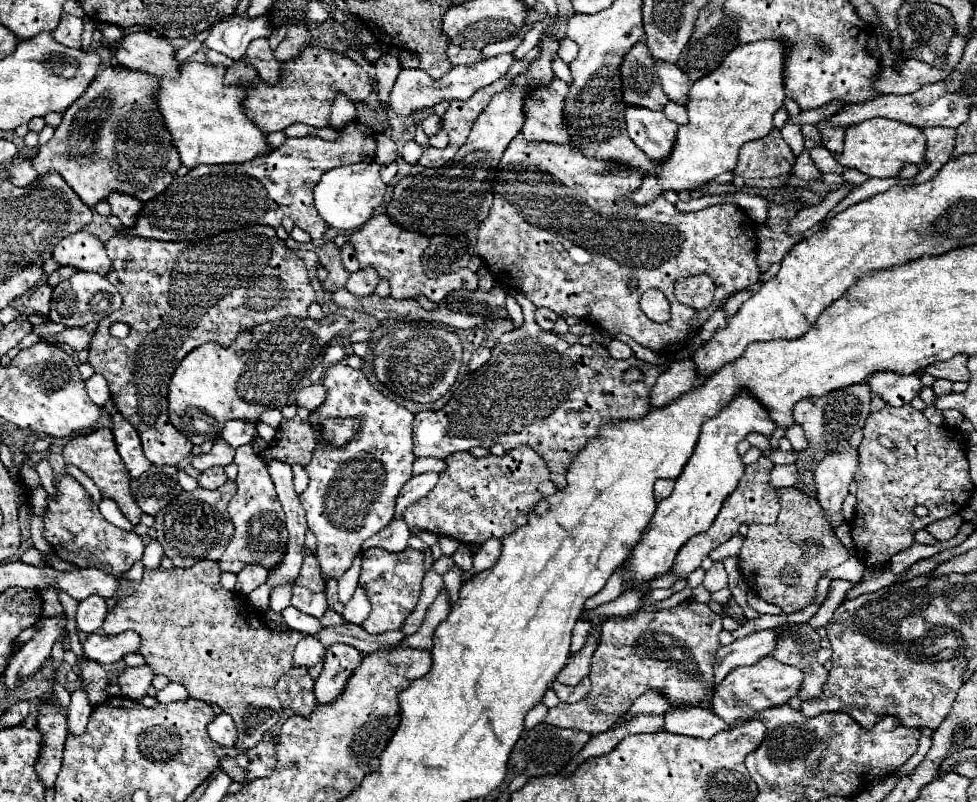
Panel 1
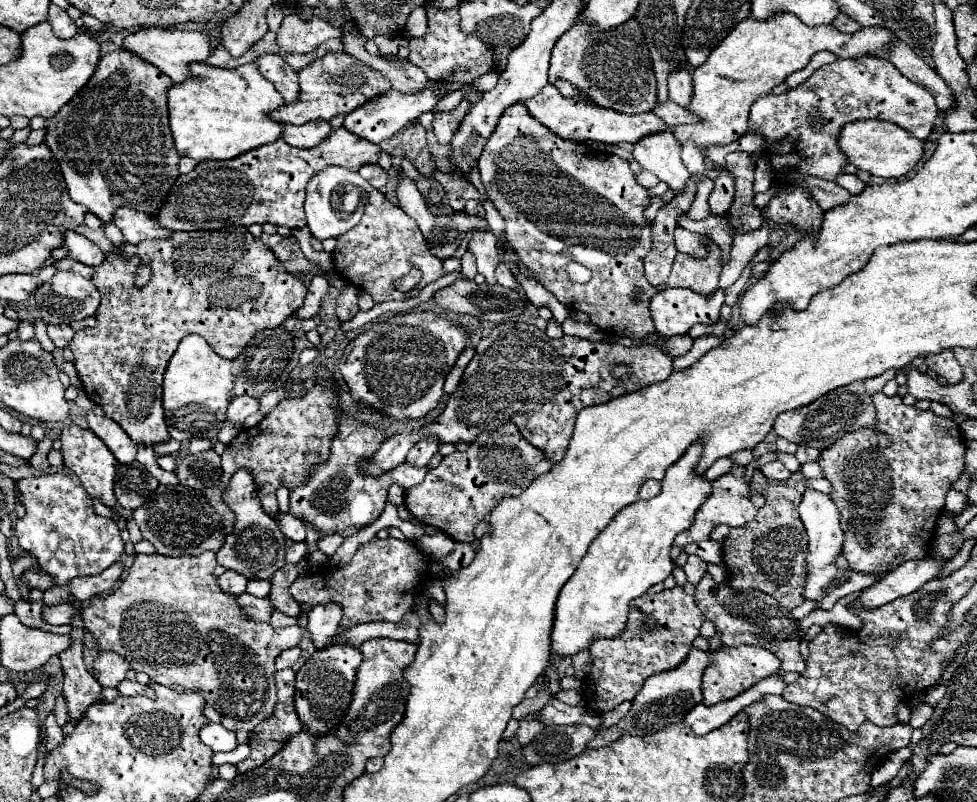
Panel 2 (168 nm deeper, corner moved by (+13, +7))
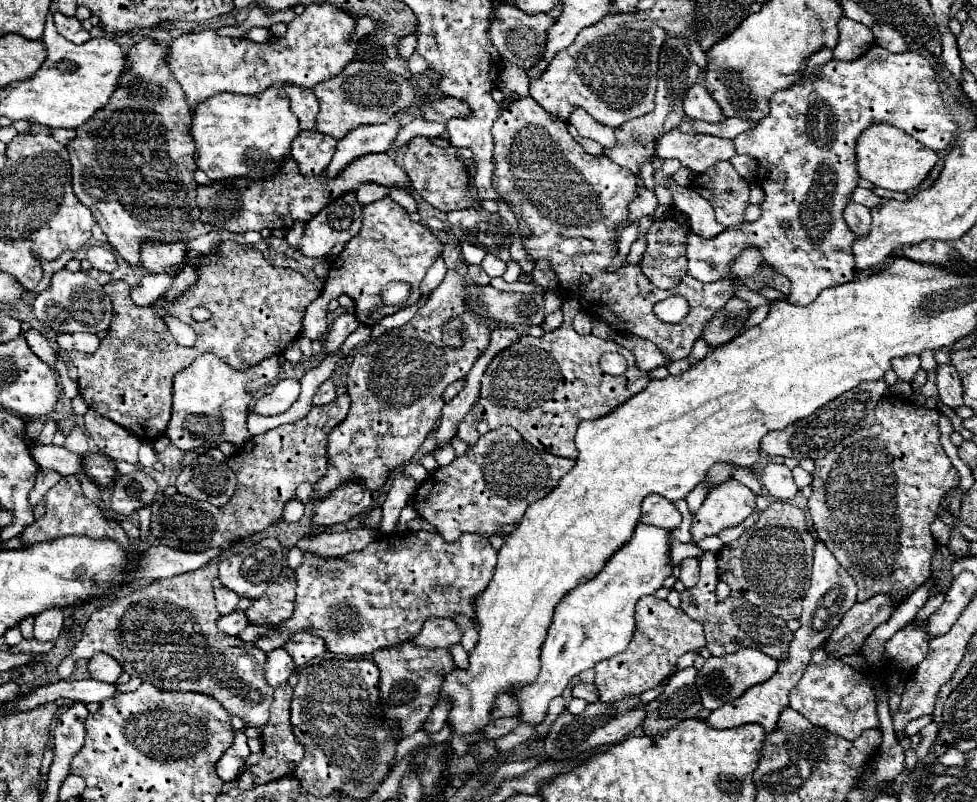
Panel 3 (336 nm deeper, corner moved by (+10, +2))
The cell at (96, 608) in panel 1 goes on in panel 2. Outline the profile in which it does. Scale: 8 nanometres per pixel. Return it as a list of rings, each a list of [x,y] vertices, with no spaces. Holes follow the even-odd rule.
[[[58,603],[42,609],[42,619],[50,625],[68,625],[72,621],[72,605],[70,603]]]

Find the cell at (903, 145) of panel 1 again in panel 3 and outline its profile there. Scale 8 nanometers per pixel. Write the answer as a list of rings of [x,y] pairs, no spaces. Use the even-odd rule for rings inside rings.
[[[875,124],[869,126],[857,140],[857,166],[861,178],[869,180],[875,186],[907,192],[917,188],[929,170],[937,164],[937,154],[917,142],[913,136],[891,124]]]

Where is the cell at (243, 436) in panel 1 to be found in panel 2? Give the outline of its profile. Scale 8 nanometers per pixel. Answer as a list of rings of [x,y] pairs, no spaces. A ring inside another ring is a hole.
[[[236,397],[228,407],[228,419],[236,423],[244,423],[248,415],[258,413],[258,407],[260,407],[260,401],[254,397]]]

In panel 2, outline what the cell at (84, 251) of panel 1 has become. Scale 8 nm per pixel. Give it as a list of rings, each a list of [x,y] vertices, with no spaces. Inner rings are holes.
[[[70,231],[66,235],[64,247],[70,251],[70,257],[74,257],[76,261],[80,261],[84,265],[96,267],[106,259],[106,255],[100,251],[98,245],[94,245],[90,239],[86,239],[84,235],[78,235],[74,231]]]

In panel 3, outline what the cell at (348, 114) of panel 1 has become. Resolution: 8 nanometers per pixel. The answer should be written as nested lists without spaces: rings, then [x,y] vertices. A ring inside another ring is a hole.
[[[299,132],[299,138],[295,138],[291,144],[291,156],[305,174],[317,174],[327,168],[335,148],[337,140],[333,136],[319,132]]]

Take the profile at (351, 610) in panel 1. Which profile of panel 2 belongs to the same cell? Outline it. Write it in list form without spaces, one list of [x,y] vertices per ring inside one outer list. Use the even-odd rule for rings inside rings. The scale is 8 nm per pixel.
[[[328,603],[324,607],[316,605],[308,613],[308,633],[316,649],[324,649],[336,635],[336,623],[340,623],[340,607]]]

